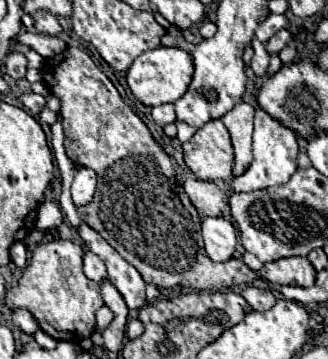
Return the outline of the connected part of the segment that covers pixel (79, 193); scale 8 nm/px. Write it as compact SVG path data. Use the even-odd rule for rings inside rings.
M79 168L71 184L71 196L75 206L85 206L91 202L97 188L97 174L89 168Z

